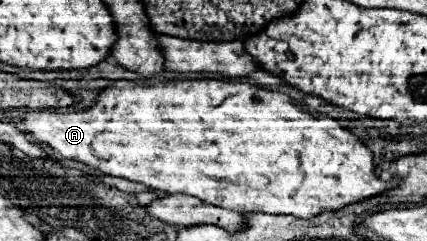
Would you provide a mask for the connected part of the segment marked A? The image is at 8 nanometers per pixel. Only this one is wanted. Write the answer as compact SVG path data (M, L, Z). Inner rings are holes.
M192 79L142 85L116 81L114 87L98 95L96 105L88 111L30 111L24 113L24 121L18 127L32 141L50 145L66 159L86 163L114 177L144 183L154 191L192 195L242 215L270 213L312 219L324 211L340 211L346 205L376 197L398 183L398 179L390 183L378 179L372 151L354 133L342 129L336 119L306 113L288 95L250 83Z

